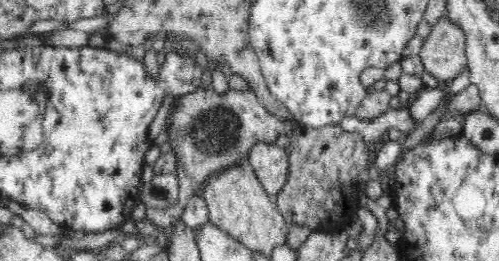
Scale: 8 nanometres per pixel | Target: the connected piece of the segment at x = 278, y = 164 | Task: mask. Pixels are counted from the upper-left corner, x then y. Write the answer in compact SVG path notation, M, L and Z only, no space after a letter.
M265 142L254 144L246 162L252 165L260 185L275 202L288 183L290 162L285 147Z

